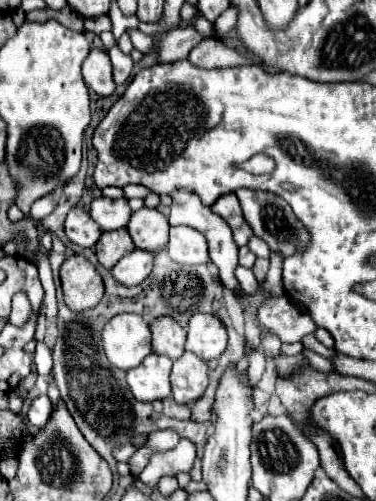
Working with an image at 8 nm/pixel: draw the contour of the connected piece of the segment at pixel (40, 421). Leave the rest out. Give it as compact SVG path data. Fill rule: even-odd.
M37 396L33 402L31 402L31 408L29 408L29 412L27 412L27 420L33 424L33 426L37 426L37 428L41 428L47 420L49 420L49 414L51 414L51 400L49 400L49 396Z

